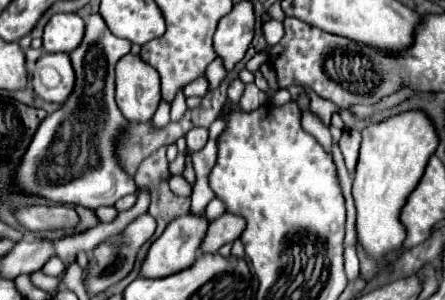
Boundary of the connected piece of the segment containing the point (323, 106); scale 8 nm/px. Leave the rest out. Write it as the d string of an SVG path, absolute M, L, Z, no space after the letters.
M304 88L304 90L308 92L308 96L310 96L310 100L312 100L310 110L312 110L312 112L316 112L316 114L324 120L324 124L326 124L326 126L330 126L330 116L332 116L332 112L334 112L334 110L344 110L344 108L338 108L336 104L332 104L330 100L324 100L324 98L316 96L316 92L312 92L312 88Z

